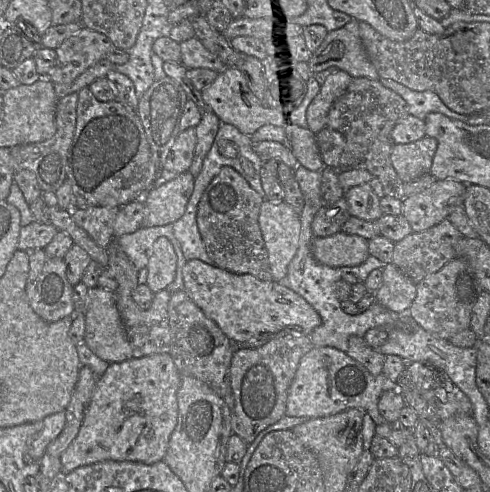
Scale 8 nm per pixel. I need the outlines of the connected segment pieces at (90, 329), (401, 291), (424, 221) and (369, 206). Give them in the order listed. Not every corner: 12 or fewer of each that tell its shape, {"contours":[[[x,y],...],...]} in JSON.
{"contours":[[[88,288],[84,342],[100,359],[133,358],[115,293]],[[394,264],[382,269],[376,302],[407,313],[416,284]],[[445,179],[402,200],[413,232],[461,206],[466,185]],[[368,183],[346,190],[351,216],[376,221],[384,215]]]}

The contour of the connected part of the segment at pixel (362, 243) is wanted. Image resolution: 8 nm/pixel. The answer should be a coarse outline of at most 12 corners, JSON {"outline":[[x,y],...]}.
{"outline":[[343,232],[314,237],[318,262],[359,266],[370,256],[367,239]]}

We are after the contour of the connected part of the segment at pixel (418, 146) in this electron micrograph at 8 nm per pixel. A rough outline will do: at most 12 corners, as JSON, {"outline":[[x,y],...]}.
{"outline":[[437,140],[393,144],[402,182],[430,173]]}

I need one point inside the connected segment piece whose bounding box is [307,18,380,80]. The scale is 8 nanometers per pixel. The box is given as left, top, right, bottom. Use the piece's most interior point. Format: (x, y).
(342, 48)

